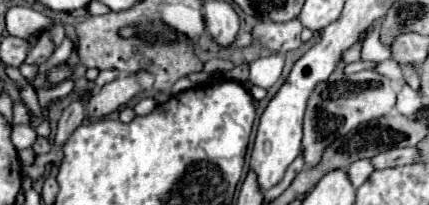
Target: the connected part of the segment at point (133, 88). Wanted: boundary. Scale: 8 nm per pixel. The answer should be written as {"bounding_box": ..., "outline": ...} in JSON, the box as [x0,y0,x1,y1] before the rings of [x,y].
{"bounding_box":[87,75,141,119],"outline":[[[133,75],[119,77],[91,95],[91,99],[87,103],[87,115],[91,119],[101,119],[101,117],[125,107],[127,101],[139,93],[141,93],[141,85],[137,83],[137,79]]]}

